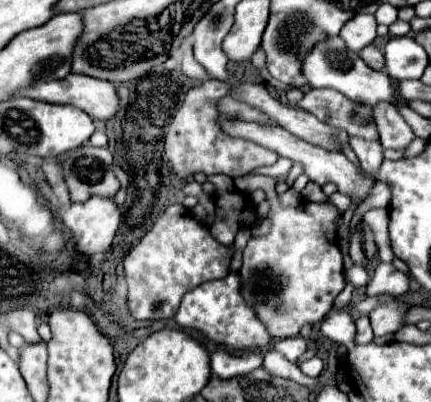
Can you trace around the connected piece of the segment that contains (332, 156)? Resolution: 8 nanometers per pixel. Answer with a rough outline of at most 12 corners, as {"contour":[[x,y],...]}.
{"contour":[[219,120],[251,140],[301,164],[309,180],[335,182],[347,196],[367,198],[373,180],[343,152],[311,146],[283,128]]}

